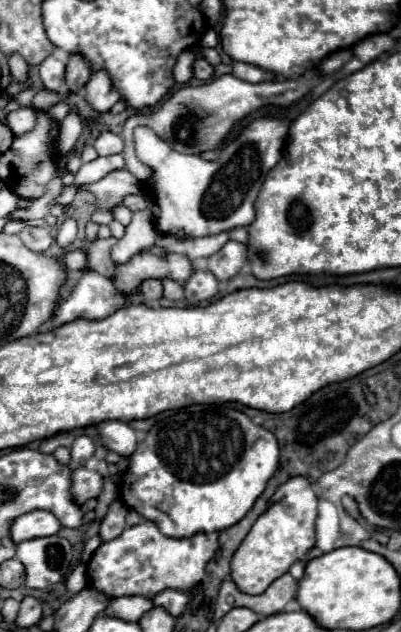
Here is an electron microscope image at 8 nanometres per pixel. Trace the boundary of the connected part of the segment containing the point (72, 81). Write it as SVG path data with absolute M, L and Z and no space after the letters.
M81 55L69 57L67 71L65 71L65 85L71 93L79 93L85 87L87 79L91 79L91 75L93 75L93 69Z

